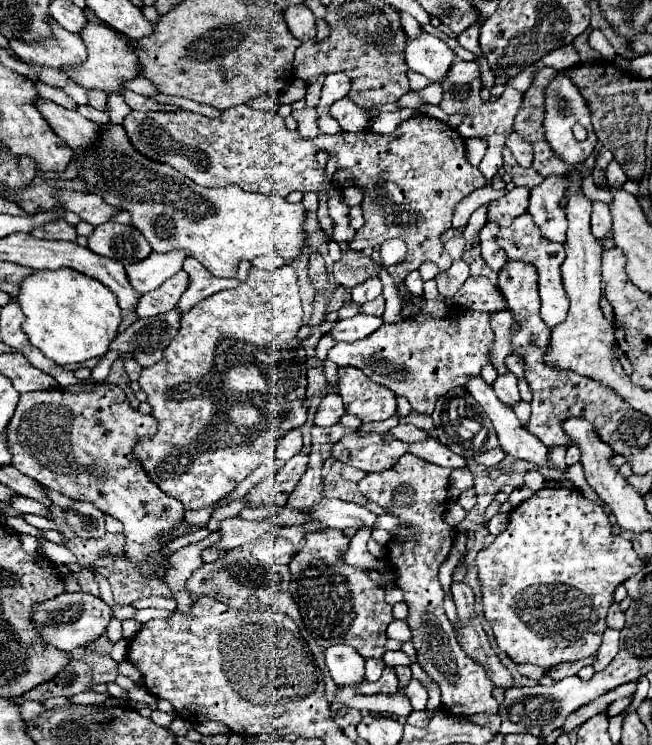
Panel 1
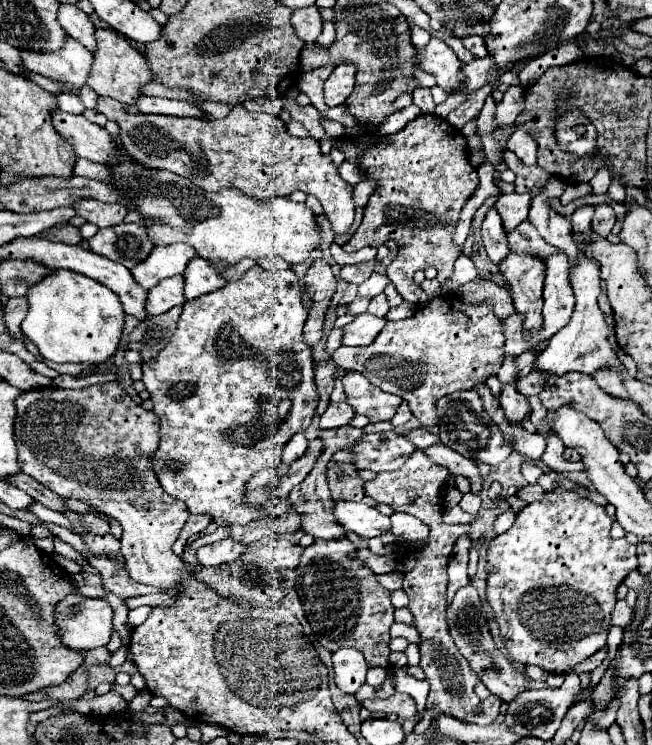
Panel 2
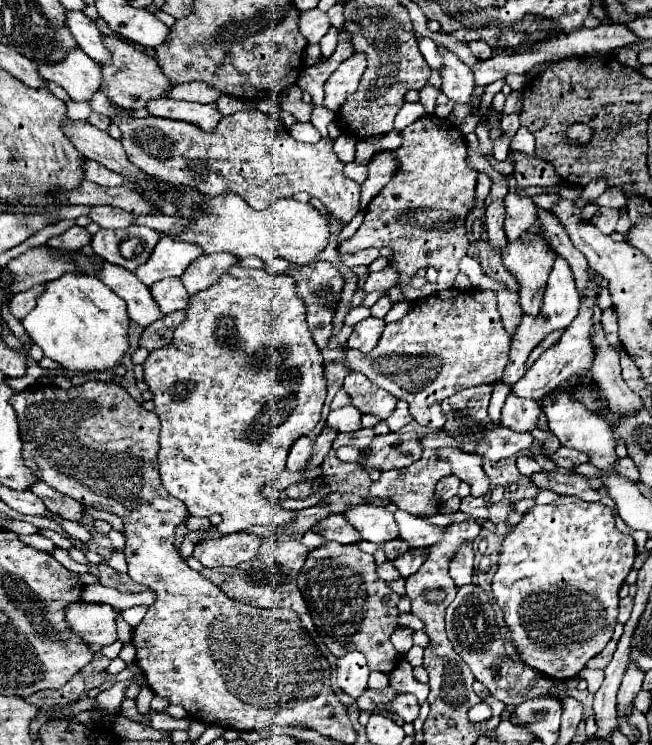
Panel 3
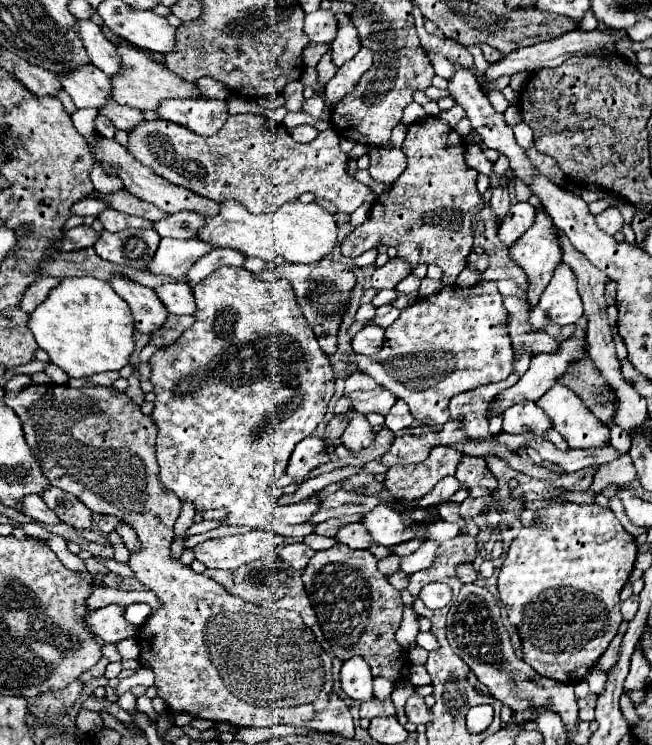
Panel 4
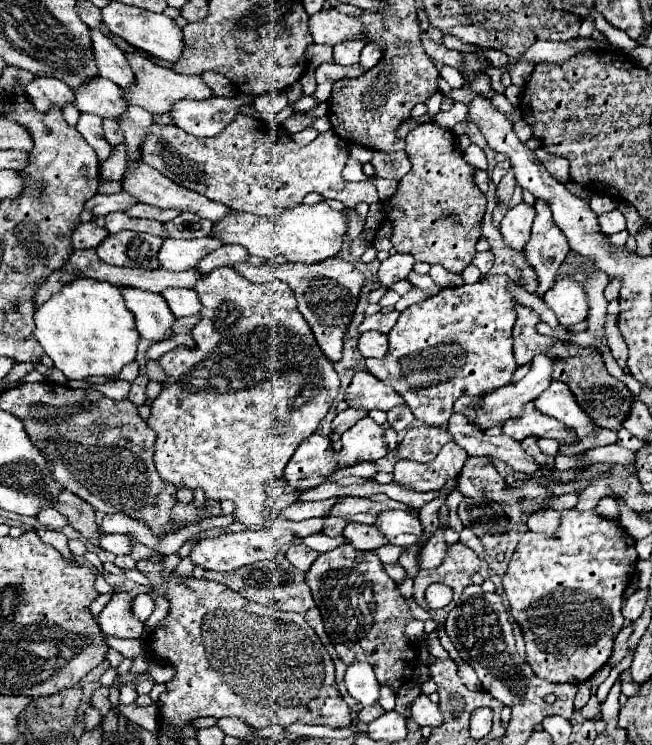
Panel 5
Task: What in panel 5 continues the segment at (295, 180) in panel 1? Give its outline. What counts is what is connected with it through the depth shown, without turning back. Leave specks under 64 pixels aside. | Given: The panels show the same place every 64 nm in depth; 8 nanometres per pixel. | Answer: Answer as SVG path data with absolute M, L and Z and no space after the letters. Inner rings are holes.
M246 114L236 116L236 120L224 128L220 136L214 138L194 138L188 136L178 126L162 126L154 124L152 132L146 136L146 142L142 146L142 162L156 168L160 174L168 176L176 184L196 190L198 194L204 194L206 198L214 202L222 202L232 210L238 212L250 212L258 216L278 216L280 212L288 210L290 206L302 204L302 198L310 192L322 194L326 200L334 198L344 202L346 208L354 208L358 202L378 202L376 186L370 182L346 182L342 178L342 168L346 164L348 154L338 146L338 136L328 130L320 134L314 142L306 146L298 146L290 134L280 124L266 124L262 120L250 118Z

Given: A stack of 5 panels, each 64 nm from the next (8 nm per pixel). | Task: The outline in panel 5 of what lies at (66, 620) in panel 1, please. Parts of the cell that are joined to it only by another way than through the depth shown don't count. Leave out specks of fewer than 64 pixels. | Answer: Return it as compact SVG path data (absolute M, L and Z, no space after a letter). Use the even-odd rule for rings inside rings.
M118 592L106 604L98 616L98 624L106 636L118 638L144 638L144 624L132 614L132 596L128 592Z

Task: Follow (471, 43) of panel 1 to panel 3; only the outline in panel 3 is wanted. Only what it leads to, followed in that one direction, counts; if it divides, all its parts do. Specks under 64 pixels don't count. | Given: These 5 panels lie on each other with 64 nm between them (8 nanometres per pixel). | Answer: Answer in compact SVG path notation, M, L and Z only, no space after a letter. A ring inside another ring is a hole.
M470 42L468 46L470 46L470 50L474 52L474 56L480 58L480 60L488 60L488 58L492 58L492 54L494 54L494 50L492 50L486 42Z

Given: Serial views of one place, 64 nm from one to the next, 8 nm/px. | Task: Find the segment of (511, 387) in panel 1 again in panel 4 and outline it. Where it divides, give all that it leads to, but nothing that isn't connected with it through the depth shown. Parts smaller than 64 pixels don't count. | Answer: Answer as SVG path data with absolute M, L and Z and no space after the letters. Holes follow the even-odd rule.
M524 402L508 408L504 412L504 426L502 432L506 434L536 434L544 436L552 428L552 420L534 404L534 402Z

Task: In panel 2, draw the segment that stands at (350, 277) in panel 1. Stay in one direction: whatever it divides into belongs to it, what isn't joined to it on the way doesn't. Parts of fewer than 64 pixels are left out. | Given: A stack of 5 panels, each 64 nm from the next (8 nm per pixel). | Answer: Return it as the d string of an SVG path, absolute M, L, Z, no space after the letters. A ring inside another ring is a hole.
M374 260L372 262L362 262L362 264L350 264L350 266L342 266L340 276L342 280L346 280L348 284L362 284L364 280L370 278L370 274L374 272Z

